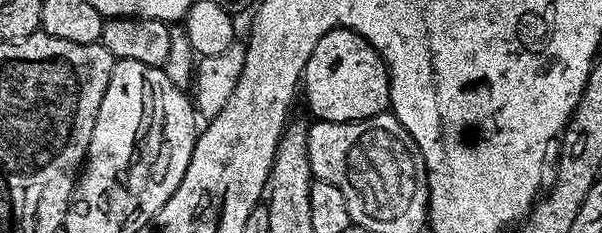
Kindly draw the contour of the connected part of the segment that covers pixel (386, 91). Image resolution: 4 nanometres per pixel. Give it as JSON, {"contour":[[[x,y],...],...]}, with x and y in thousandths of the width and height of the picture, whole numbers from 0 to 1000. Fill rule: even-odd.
{"contour":[[[555,124],[532,167],[500,318],[518,506],[553,528],[605,519],[650,464],[650,330],[633,236],[583,124]]]}

